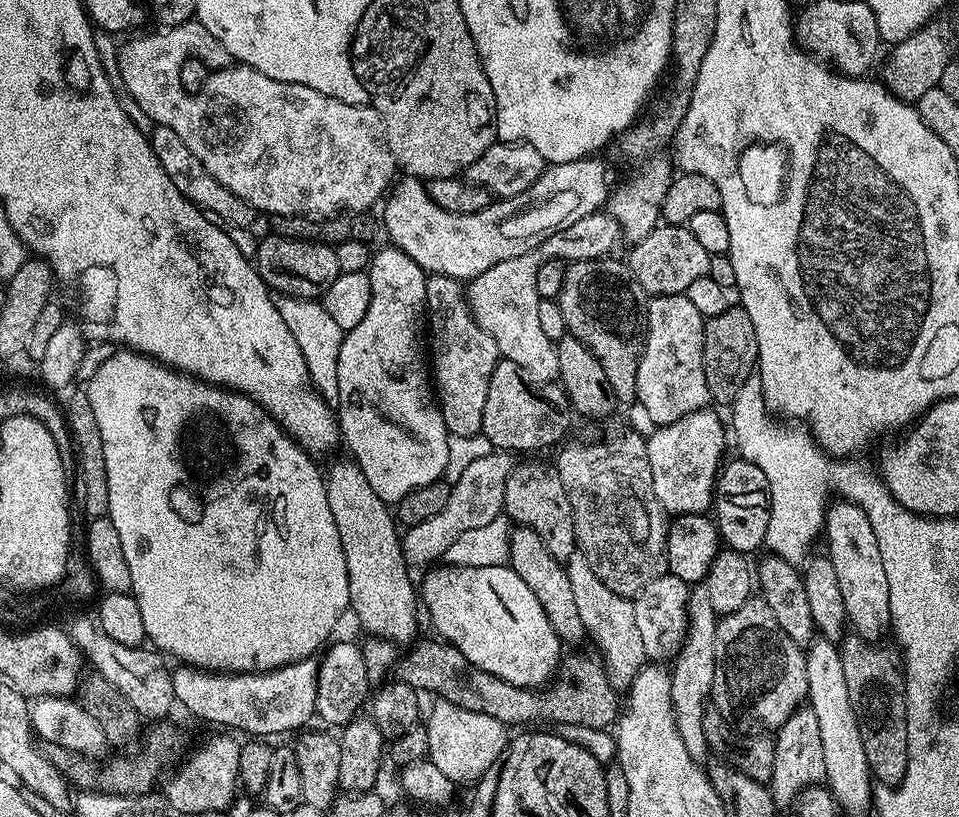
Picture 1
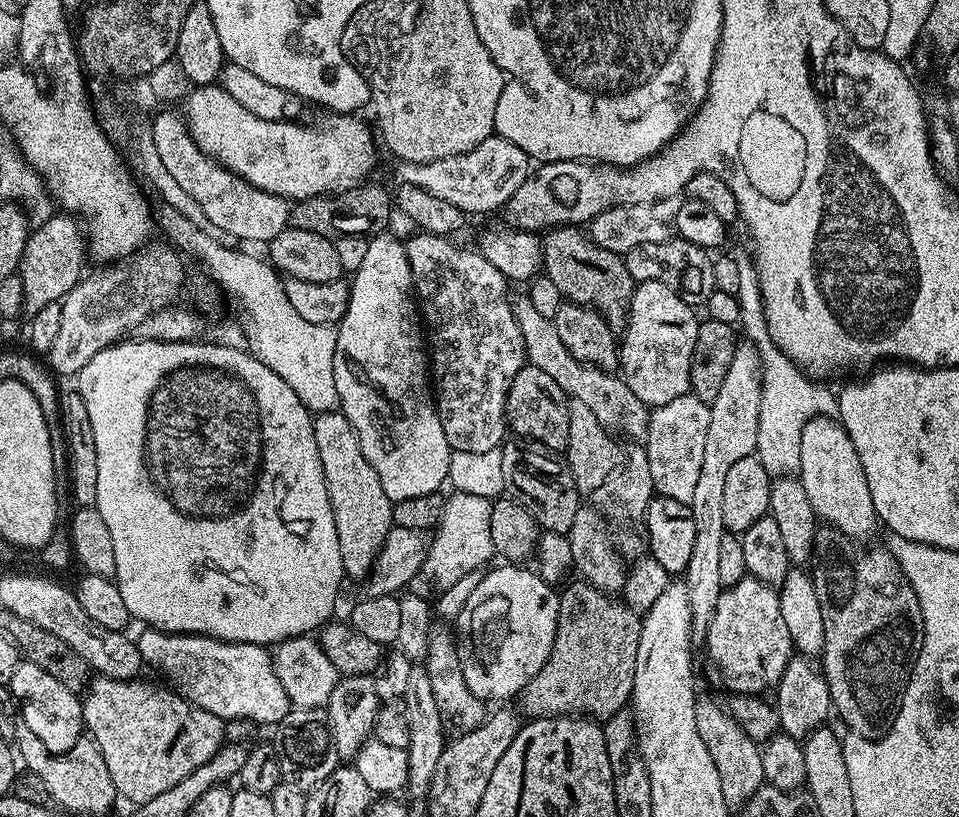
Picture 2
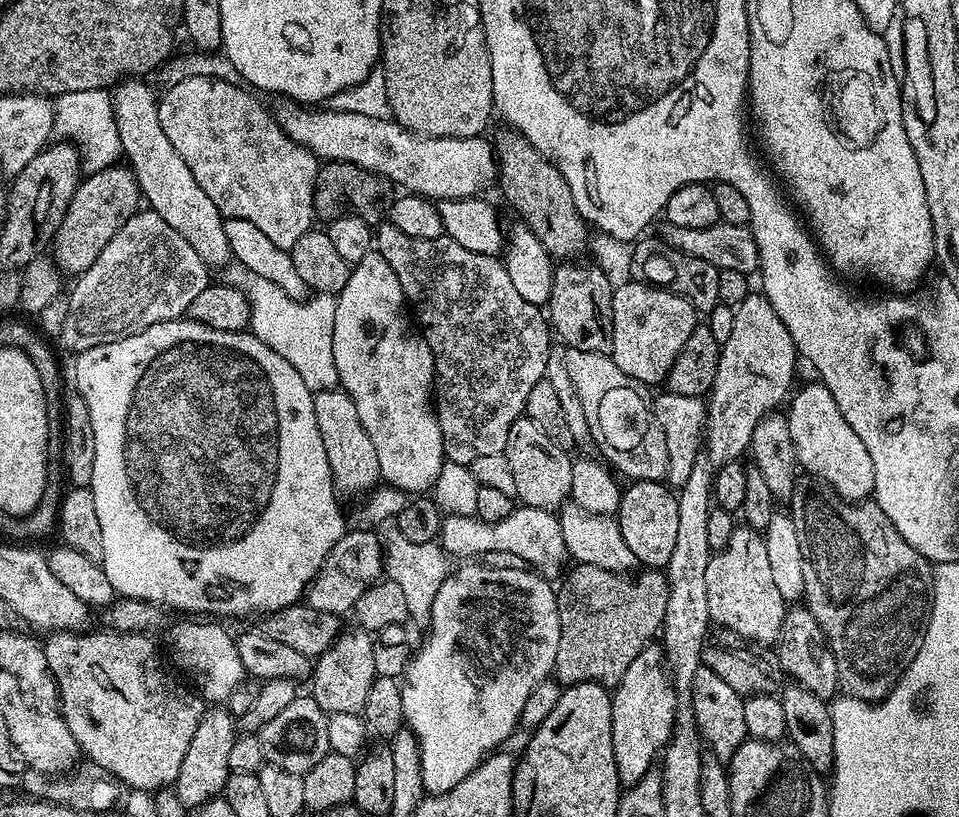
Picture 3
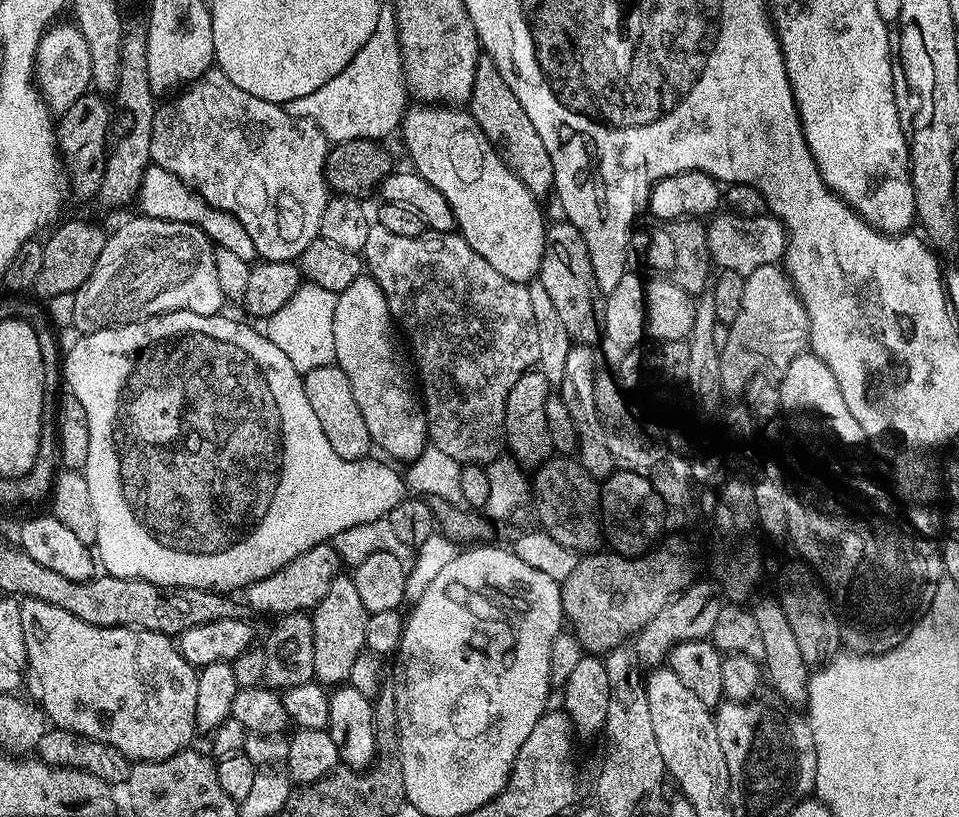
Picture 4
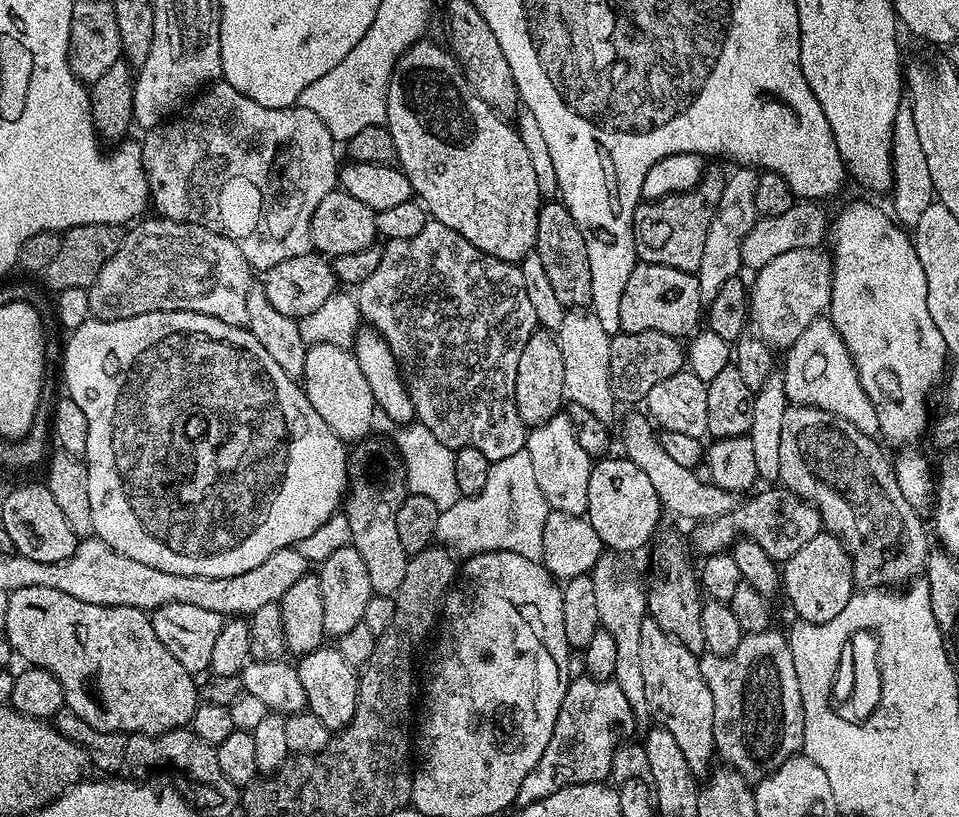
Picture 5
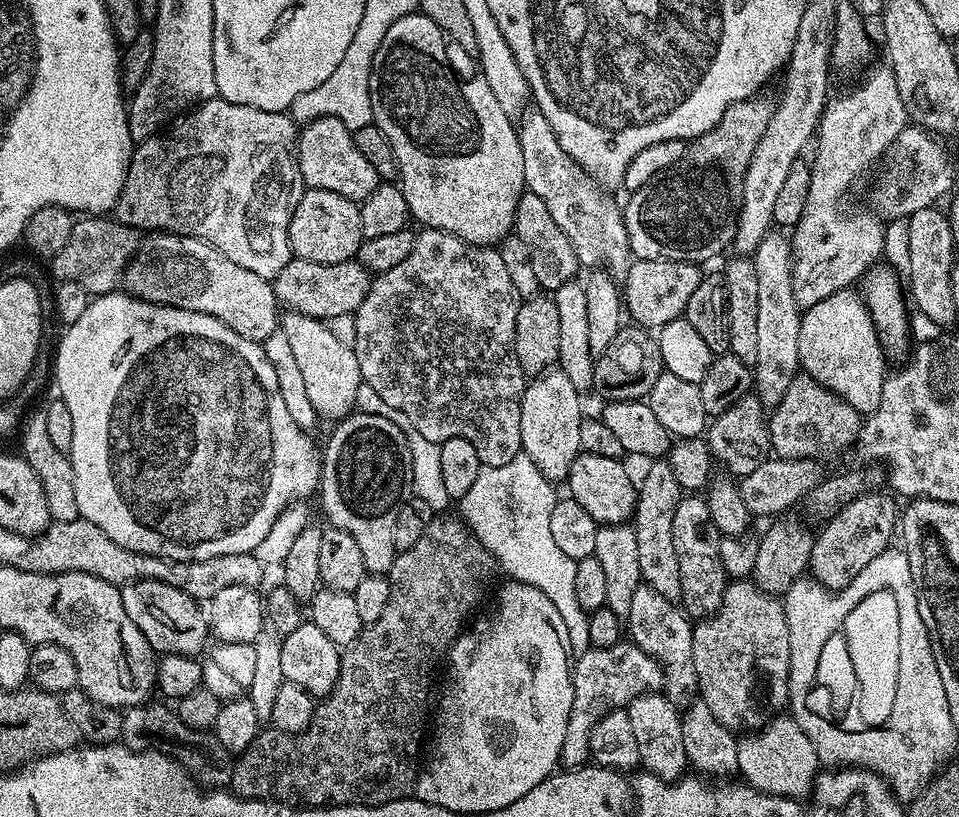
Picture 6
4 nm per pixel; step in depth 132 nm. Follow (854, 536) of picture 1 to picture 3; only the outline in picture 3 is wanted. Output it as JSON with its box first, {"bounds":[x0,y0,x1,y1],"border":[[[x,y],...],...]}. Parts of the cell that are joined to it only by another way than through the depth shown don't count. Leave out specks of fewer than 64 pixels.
{"bounds":[786,382,874,500],"border":[[[813,382],[799,388],[791,397],[792,405],[790,400],[786,408],[786,422],[790,426],[799,467],[832,485],[843,500],[869,499],[874,493],[874,462],[870,462],[870,453],[862,438],[850,430],[850,422],[842,418],[842,410],[838,410],[838,402],[834,402],[834,394],[830,394],[827,386]]]}

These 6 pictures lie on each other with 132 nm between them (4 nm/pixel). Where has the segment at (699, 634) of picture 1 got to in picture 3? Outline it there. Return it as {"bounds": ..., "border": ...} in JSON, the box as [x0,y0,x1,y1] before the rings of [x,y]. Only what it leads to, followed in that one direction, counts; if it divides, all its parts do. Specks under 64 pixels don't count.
{"bounds":[706,294,798,464],"border":[[[750,294],[741,304],[735,305],[734,327],[730,338],[726,338],[726,342],[720,346],[718,370],[714,374],[712,390],[706,400],[706,459],[709,464],[731,464],[739,461],[739,456],[751,449],[754,426],[758,426],[763,416],[779,409],[793,391],[792,375],[796,372],[796,364],[798,365],[798,353],[790,338],[790,330],[786,330],[782,318],[774,314],[774,306],[770,306],[763,294]]]}

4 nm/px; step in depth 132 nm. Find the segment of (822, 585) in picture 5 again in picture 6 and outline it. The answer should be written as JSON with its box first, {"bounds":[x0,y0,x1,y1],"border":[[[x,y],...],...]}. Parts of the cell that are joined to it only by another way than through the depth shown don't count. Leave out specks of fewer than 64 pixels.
{"bounds":[811,490,898,590],"border":[[[878,490],[868,491],[826,521],[820,536],[818,532],[812,541],[811,579],[819,580],[829,590],[845,588],[878,554],[888,549],[893,543],[892,535],[895,537],[898,532],[898,508],[896,512],[893,497],[888,496]]]}

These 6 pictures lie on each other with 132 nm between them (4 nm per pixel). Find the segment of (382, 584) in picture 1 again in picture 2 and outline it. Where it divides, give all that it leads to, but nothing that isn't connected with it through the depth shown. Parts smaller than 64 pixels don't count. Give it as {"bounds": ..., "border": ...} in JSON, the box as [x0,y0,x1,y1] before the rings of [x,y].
{"bounds":[312,412,394,577],"border":[[[343,412],[319,413],[312,421],[314,442],[318,442],[318,458],[322,458],[322,474],[326,478],[326,490],[330,498],[330,510],[334,514],[334,530],[338,530],[338,550],[342,558],[345,577],[367,577],[372,570],[376,555],[386,540],[386,534],[394,527],[392,523],[392,506],[394,501],[386,498],[386,490],[382,490],[382,482],[378,474],[374,474],[374,466],[366,462],[366,454],[362,454],[362,446],[358,446],[358,434],[354,434],[354,426],[344,417]]]}

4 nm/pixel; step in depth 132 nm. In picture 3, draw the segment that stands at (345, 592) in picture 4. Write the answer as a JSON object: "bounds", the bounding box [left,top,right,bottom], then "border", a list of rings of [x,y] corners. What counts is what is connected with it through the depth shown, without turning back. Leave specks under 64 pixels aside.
{"bounds":[310,627,377,714],"border":[[[353,627],[353,632],[341,631],[340,635],[314,660],[310,672],[312,689],[310,695],[326,713],[360,714],[366,706],[366,696],[377,675],[374,670],[374,636],[363,628]]]}

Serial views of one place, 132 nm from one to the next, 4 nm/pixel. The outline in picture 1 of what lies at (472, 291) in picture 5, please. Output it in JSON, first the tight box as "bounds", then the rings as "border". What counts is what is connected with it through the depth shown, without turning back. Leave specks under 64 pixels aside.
{"bounds":[426,274,501,436],"border":[[[432,274],[428,276],[426,282],[426,298],[428,299],[426,305],[426,324],[427,327],[432,327],[432,352],[430,348],[430,376],[434,381],[434,395],[440,405],[440,413],[444,419],[444,424],[448,427],[449,433],[454,436],[475,436],[482,429],[482,414],[486,410],[486,393],[490,390],[490,378],[496,369],[496,363],[501,360],[501,354],[498,346],[494,342],[494,338],[490,334],[486,334],[486,330],[482,330],[482,326],[478,326],[478,322],[474,318],[474,314],[468,305],[468,298],[466,295],[466,288],[461,281],[450,278],[449,276],[441,276],[439,274]]]}

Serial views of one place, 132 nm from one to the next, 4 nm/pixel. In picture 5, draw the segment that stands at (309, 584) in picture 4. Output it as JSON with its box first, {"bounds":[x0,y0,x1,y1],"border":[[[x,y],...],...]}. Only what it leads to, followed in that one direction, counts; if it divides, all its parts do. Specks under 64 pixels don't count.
{"bounds":[188,547,310,616],"border":[[[299,547],[283,548],[270,554],[260,566],[248,570],[245,574],[212,579],[209,576],[188,576],[188,600],[193,604],[220,613],[223,616],[251,616],[258,608],[266,604],[279,602],[282,594],[298,582],[298,578],[309,575],[310,561],[300,553]]]}

